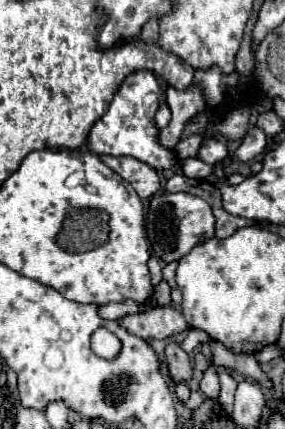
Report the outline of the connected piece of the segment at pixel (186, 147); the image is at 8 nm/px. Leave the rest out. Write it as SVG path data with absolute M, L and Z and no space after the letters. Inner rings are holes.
M204 133L204 135L190 135L188 139L180 141L180 143L174 147L176 157L178 157L180 161L184 161L184 159L188 159L188 157L196 157L196 155L198 155L198 149L200 149L200 145L202 145L202 141L204 141L206 135L208 135L208 133Z

